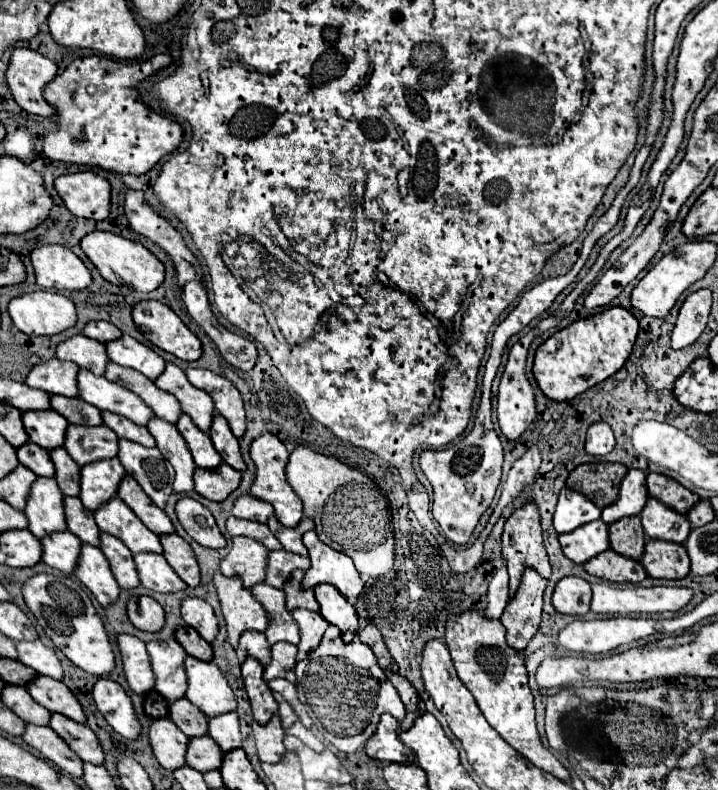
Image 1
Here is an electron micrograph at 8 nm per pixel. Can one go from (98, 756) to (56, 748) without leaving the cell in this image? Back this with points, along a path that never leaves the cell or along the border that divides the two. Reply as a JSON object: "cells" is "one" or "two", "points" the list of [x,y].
{"cells":"two","points":[[49,726],[83,762]]}

